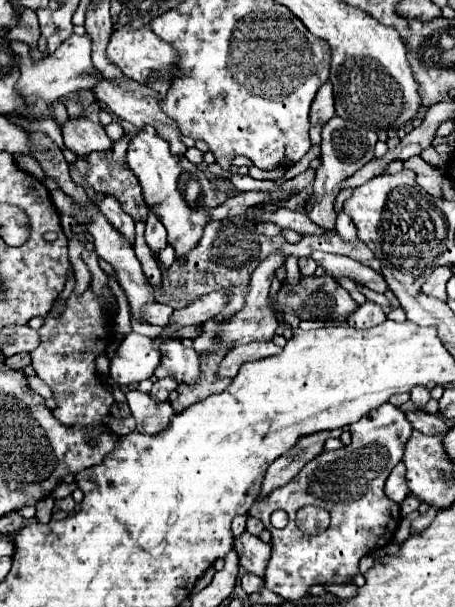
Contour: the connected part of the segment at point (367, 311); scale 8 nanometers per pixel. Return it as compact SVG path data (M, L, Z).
M365 301L349 319L347 323L351 327L357 327L357 329L369 329L369 327L375 327L379 323L383 323L387 319L387 315L383 313L381 305L373 303L373 301Z

